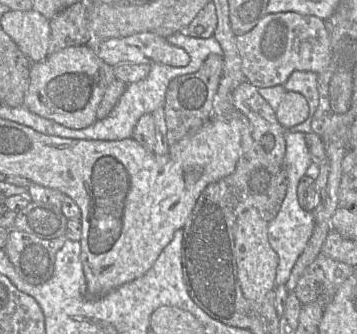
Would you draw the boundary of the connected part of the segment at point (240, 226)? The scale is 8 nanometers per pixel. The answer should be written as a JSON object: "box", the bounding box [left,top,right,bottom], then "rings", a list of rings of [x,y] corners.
{"box":[234,208,278,300],"rings":[[[255,208],[246,209],[237,217],[234,232],[234,255],[238,279],[246,299],[262,300],[269,291],[275,289],[278,255],[268,241],[268,222],[260,217]]]}

